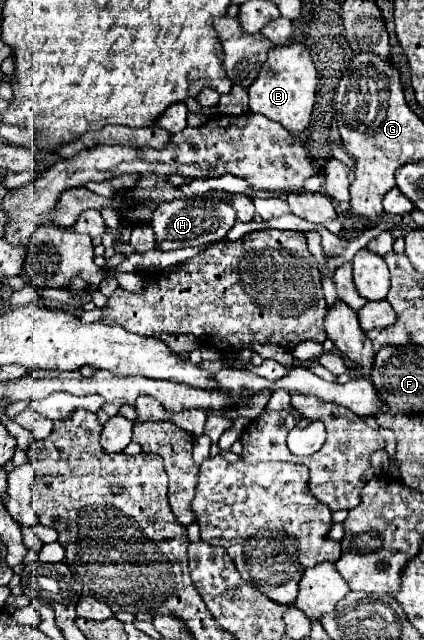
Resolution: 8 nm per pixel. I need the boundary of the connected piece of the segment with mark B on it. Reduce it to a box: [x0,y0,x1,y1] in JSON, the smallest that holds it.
[250,43,318,133]

